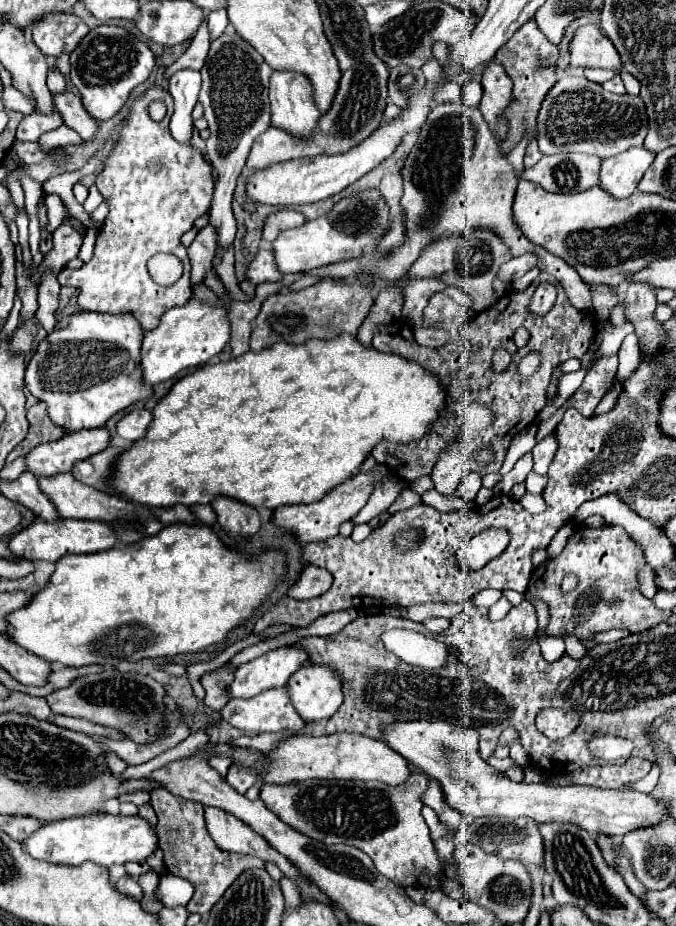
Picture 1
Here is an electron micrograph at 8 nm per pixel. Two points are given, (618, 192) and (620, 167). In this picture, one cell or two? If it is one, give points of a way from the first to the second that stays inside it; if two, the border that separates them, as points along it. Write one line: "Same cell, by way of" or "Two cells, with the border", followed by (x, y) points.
Same cell, by way of (622, 184)

